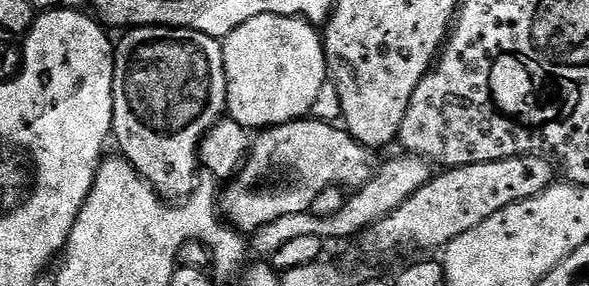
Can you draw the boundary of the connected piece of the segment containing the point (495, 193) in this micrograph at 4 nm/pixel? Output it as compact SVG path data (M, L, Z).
M516 155L499 161L487 161L479 165L463 165L442 170L441 175L434 174L423 189L411 193L403 205L399 205L390 215L383 217L378 223L373 223L361 232L359 242L361 251L371 258L377 259L380 255L393 255L400 247L437 247L444 249L451 240L475 229L475 225L483 225L487 217L495 217L499 209L507 209L507 205L515 205L519 201L527 201L555 182L555 167L544 155Z

